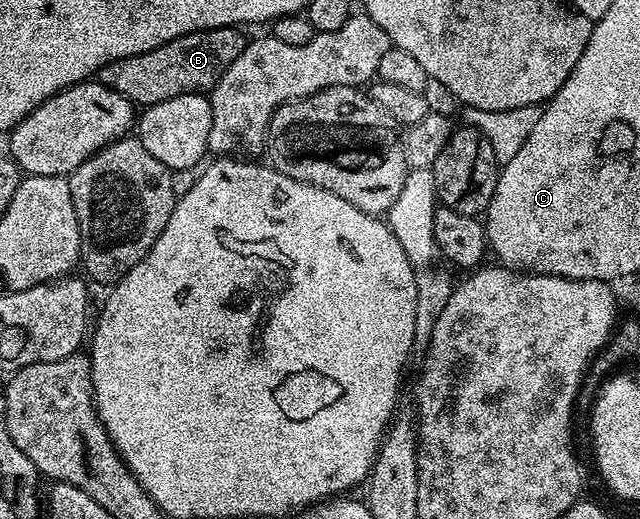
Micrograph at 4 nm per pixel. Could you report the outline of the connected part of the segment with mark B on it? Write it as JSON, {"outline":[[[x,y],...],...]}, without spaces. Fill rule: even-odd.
{"outline":[[[219,26],[183,34],[150,52],[107,62],[98,72],[98,81],[114,92],[126,96],[140,108],[183,94],[211,91],[222,72],[226,72],[226,68],[230,68],[230,64],[234,64],[234,60],[238,60],[243,52],[246,38],[240,33],[235,26]]]}

